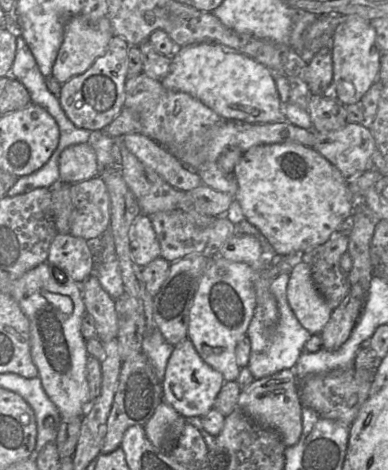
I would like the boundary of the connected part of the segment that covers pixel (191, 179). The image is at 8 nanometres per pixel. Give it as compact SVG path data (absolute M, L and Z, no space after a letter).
M141 133L123 136L123 142L140 162L154 170L173 188L190 192L203 184L201 178L184 166L164 147Z

